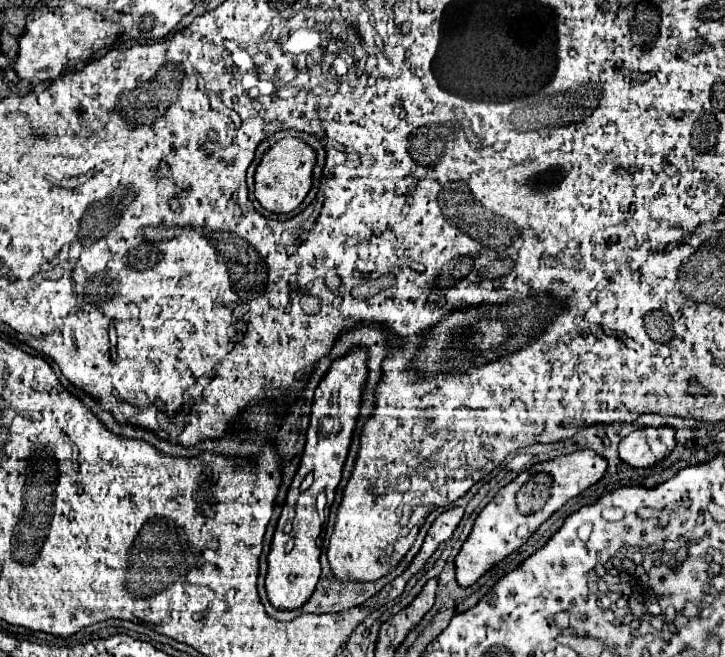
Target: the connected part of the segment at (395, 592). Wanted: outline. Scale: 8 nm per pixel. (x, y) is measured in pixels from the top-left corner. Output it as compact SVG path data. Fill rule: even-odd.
M453 507L453 509L443 511L443 513L433 521L433 525L429 527L427 537L425 537L425 541L423 541L423 545L421 545L421 551L413 557L413 561L409 563L409 567L407 567L399 577L393 579L393 583L391 583L391 593L385 593L387 599L395 599L395 597L399 597L399 595L403 593L405 583L407 583L419 569L423 569L425 561L433 555L433 551L435 551L443 541L447 541L447 539L453 535L453 531L455 531L455 527L459 525L463 513L465 513L463 507Z

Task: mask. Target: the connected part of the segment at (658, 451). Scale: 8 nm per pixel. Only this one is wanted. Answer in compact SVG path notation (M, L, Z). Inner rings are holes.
M639 427L619 443L619 457L631 467L649 467L675 447L673 427Z

